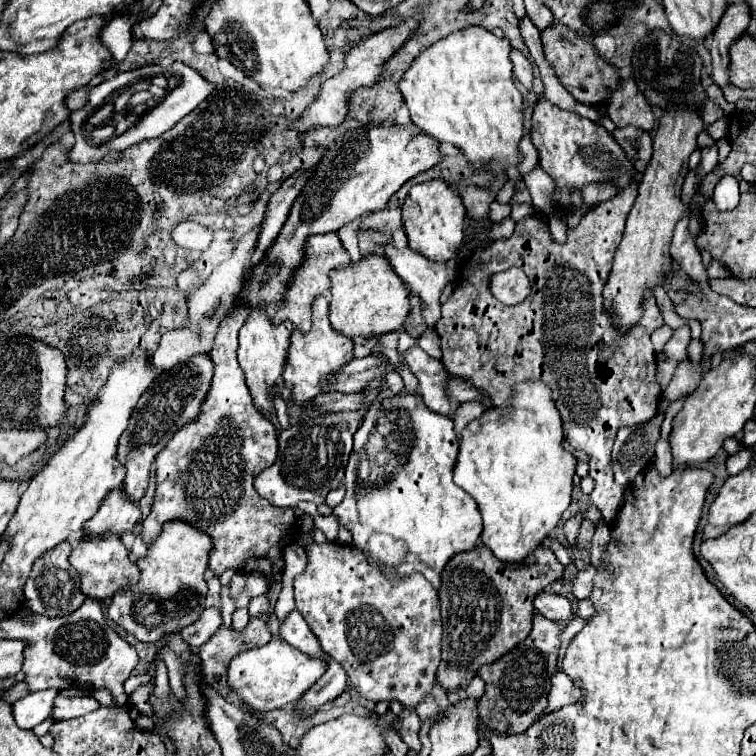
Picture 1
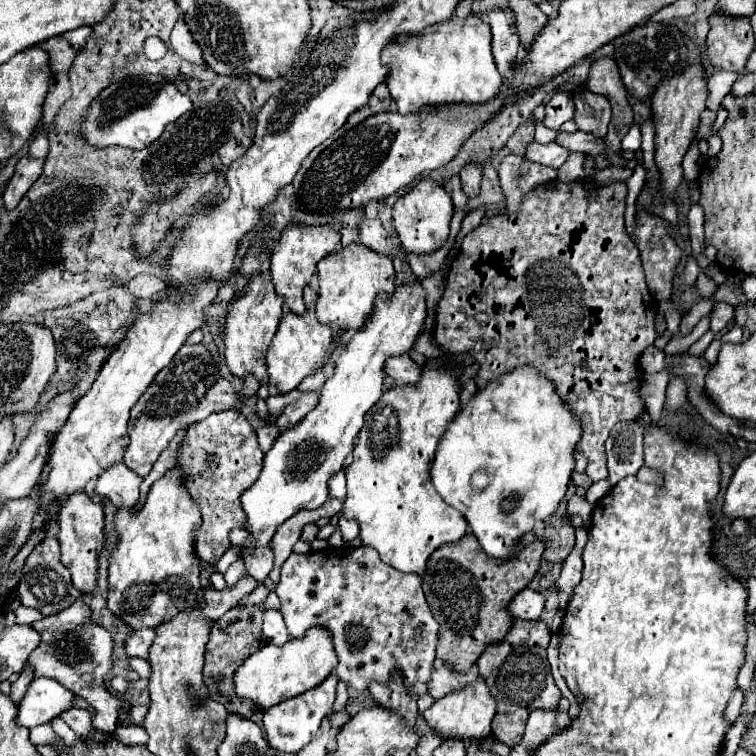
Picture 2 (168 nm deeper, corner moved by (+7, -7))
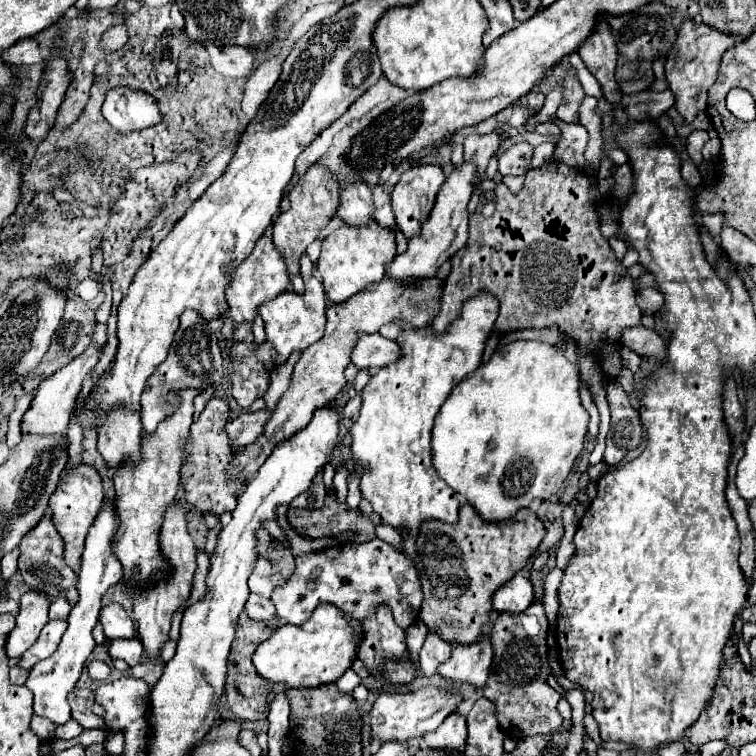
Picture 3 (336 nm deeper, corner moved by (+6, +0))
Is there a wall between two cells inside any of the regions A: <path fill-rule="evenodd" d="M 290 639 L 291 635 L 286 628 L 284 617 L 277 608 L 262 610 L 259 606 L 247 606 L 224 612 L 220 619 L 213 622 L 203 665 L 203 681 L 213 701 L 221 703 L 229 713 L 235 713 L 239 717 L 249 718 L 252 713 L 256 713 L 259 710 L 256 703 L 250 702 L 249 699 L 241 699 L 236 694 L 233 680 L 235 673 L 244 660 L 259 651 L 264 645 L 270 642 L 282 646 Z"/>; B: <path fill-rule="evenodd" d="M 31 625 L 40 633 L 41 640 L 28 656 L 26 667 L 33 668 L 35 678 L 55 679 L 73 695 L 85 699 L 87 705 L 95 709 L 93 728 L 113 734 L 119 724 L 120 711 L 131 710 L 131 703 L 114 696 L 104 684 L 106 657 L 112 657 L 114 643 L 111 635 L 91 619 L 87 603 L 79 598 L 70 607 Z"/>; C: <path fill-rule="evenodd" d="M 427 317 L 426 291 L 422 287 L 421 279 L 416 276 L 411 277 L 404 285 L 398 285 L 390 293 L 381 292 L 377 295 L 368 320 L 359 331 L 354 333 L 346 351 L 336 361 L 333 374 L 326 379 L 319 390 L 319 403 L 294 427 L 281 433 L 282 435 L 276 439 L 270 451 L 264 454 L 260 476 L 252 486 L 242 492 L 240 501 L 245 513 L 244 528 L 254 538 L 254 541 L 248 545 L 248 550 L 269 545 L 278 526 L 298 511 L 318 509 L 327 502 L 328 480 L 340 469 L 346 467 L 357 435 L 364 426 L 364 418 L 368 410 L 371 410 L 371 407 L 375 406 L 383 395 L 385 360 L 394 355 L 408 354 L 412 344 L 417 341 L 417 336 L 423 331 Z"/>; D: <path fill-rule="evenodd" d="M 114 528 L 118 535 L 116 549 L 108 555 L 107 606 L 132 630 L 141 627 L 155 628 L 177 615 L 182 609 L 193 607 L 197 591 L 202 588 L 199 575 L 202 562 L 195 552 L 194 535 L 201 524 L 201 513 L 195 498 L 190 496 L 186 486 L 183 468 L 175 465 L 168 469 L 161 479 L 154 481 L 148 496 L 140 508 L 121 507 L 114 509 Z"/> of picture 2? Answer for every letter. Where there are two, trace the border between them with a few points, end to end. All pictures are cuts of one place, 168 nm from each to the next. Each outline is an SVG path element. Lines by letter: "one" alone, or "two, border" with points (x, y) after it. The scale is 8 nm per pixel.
A: two, border (263, 610), (261, 631), (269, 641)
B: one
C: one
D: one

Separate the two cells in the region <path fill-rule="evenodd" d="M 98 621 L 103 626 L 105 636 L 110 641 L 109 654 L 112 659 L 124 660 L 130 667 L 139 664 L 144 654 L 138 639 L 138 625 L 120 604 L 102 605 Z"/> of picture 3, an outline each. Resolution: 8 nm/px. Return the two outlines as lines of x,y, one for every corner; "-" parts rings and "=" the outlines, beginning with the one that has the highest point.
108,603
102,605
98,612
98,621
103,626
107,639
131,640
138,638
138,625
120,604
=
138,638
110,640
108,651
112,659
120,658
127,662
130,667
139,664
141,656
144,654
143,645

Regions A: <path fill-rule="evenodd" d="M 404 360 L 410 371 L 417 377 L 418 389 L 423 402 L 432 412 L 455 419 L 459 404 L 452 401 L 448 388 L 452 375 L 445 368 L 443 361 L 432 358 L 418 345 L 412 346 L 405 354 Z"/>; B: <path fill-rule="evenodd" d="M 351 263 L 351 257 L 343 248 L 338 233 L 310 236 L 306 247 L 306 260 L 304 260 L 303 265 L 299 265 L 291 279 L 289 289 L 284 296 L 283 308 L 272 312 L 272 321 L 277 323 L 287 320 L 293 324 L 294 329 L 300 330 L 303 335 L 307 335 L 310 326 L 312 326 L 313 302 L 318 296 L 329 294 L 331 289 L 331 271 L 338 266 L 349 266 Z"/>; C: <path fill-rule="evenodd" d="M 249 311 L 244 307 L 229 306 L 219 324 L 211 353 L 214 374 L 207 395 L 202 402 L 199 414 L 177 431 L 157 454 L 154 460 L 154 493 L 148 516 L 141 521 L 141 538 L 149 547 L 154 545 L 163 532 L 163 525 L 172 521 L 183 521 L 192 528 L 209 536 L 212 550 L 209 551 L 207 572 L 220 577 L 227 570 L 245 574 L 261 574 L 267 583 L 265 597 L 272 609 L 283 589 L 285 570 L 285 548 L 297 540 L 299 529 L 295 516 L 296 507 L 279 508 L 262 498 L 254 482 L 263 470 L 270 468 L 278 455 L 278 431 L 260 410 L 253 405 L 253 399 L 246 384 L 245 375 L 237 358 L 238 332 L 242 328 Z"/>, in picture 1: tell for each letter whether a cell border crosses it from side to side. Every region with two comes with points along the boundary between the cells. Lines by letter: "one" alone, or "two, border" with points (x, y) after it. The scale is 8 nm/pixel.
A: one
B: one
C: one

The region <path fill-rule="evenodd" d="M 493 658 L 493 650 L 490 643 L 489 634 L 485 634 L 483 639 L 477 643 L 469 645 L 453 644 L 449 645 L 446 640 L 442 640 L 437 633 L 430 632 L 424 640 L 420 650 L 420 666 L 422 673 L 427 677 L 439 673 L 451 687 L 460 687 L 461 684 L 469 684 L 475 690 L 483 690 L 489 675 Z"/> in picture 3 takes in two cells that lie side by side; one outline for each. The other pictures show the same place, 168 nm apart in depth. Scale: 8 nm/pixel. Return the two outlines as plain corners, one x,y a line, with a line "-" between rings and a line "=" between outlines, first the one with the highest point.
430,632
424,640
423,647
420,650
420,666
422,673
427,677
437,673
440,664
449,660
452,654
452,645
446,640
442,640
437,633
=
489,634
477,643
469,645
453,644
449,660
440,664
439,673
451,687
469,684
475,690
483,690
489,675
493,650

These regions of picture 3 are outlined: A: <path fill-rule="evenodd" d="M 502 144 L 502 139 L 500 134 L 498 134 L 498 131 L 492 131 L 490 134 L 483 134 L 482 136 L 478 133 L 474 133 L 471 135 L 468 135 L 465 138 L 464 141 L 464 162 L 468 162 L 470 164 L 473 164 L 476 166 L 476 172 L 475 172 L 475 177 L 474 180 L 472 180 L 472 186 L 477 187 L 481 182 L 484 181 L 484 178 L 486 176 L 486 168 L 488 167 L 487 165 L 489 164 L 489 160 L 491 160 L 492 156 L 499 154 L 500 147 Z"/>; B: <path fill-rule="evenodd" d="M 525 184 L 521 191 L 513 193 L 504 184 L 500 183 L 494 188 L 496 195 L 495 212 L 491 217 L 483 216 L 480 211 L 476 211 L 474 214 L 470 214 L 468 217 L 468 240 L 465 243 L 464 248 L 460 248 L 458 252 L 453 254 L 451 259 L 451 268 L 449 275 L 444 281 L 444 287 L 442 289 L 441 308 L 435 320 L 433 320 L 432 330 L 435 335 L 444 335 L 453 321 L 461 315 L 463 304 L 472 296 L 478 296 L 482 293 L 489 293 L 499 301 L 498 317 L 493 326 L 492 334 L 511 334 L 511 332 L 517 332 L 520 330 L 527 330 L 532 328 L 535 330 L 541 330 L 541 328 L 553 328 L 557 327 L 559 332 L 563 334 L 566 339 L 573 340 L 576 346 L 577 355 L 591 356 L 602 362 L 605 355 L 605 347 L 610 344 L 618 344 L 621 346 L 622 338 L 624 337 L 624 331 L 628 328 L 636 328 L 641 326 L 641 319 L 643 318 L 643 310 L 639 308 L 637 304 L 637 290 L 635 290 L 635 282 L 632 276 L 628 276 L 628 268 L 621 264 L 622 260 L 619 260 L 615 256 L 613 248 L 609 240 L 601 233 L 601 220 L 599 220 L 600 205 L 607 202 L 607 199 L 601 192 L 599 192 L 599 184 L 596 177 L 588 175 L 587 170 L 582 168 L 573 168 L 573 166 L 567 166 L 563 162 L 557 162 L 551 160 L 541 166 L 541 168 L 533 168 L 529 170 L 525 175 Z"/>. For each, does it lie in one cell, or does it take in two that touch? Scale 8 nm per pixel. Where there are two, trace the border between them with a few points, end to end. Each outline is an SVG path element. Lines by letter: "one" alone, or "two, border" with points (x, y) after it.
A: one
B: one

